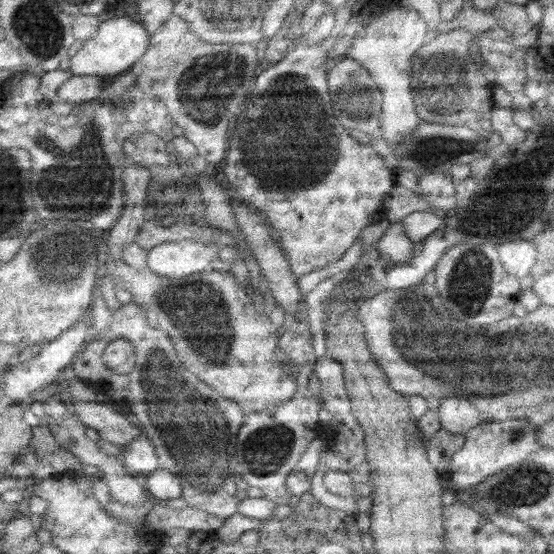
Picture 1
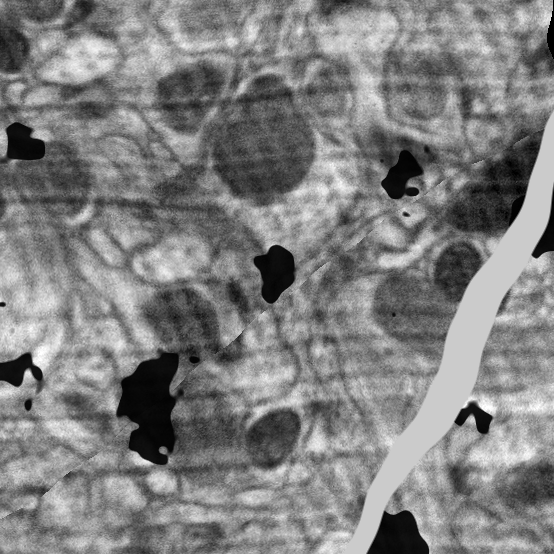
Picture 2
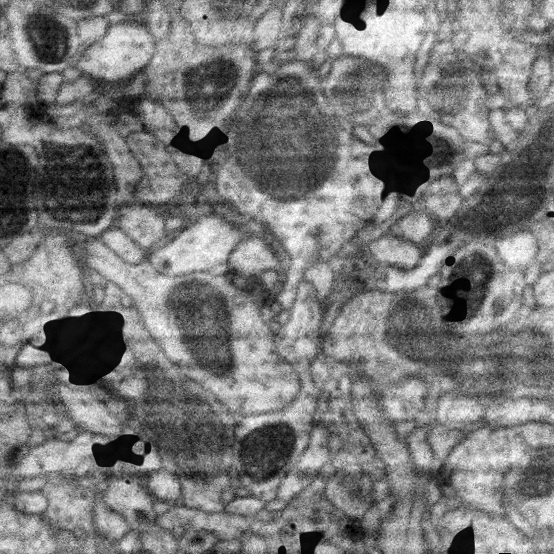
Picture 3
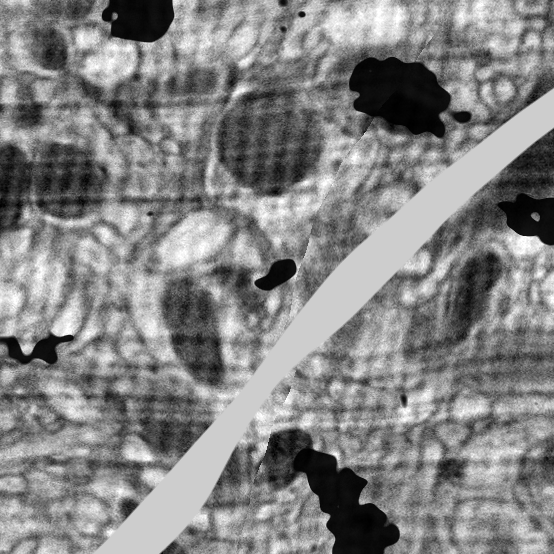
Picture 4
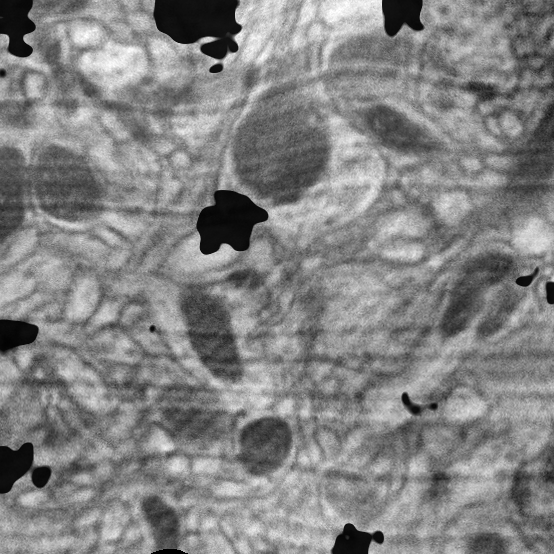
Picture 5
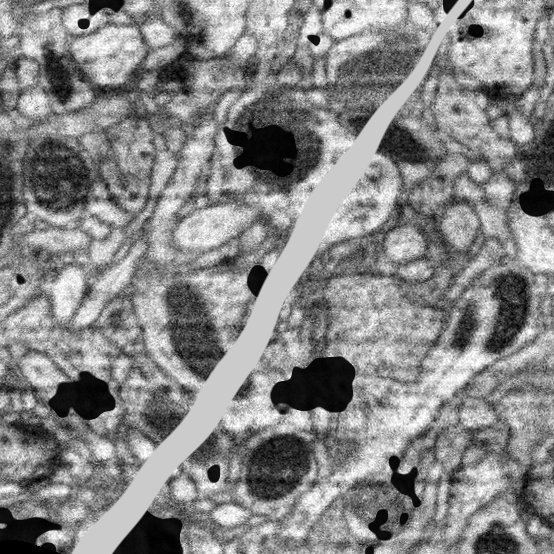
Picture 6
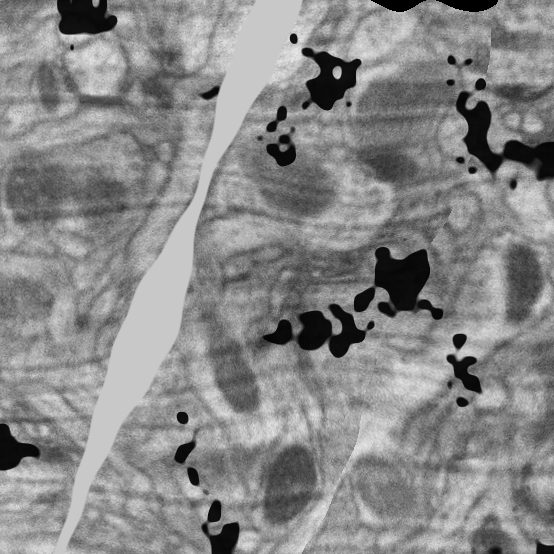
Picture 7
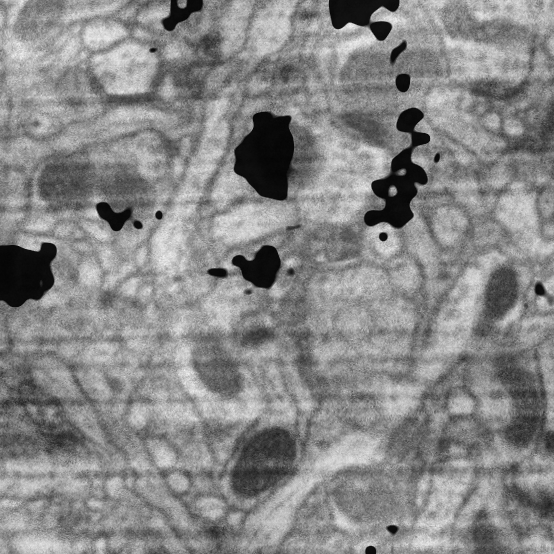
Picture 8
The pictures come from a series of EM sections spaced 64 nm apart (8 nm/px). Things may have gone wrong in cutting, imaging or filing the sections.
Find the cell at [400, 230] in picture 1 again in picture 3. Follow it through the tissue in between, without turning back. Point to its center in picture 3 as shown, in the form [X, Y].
[400, 252]

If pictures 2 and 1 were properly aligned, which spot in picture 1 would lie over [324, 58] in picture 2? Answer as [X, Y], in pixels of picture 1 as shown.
[353, 60]

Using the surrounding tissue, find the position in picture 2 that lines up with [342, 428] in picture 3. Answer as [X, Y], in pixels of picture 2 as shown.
[340, 408]

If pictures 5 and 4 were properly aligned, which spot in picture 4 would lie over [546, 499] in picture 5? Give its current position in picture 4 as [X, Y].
[553, 481]

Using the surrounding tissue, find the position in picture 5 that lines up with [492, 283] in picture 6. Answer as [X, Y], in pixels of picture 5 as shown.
[488, 266]

